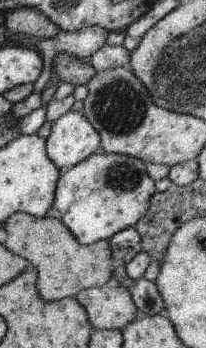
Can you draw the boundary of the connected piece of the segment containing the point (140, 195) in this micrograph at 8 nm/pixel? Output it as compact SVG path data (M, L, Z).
M98 151L89 154L75 166L59 169L53 204L59 220L71 236L81 245L107 241L123 228L133 227L149 210L149 198L153 196L153 180L145 172L141 160L127 155Z

